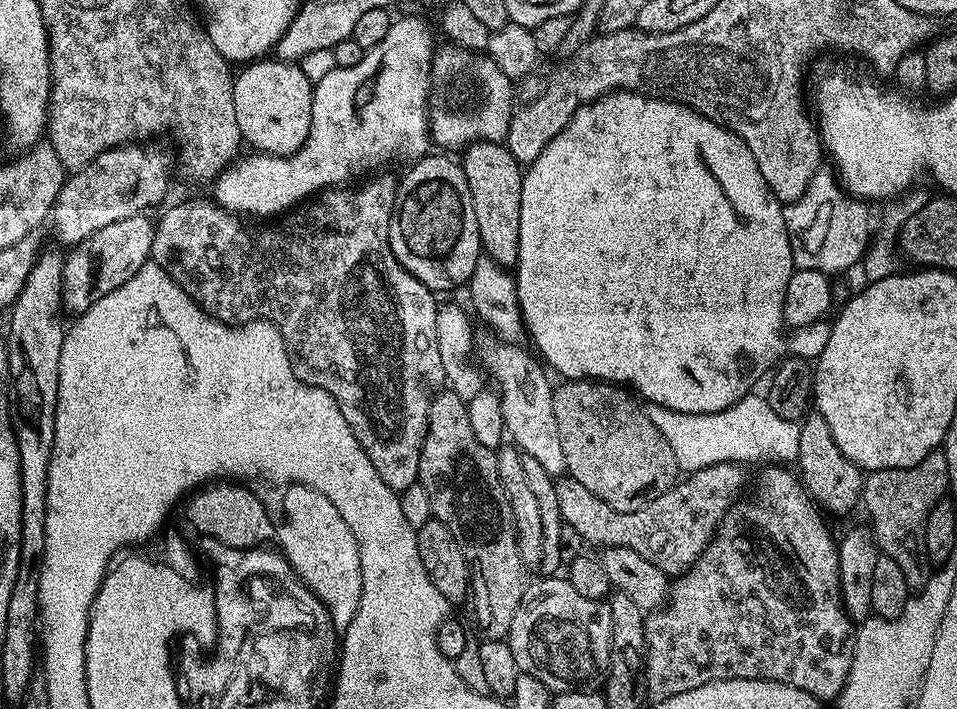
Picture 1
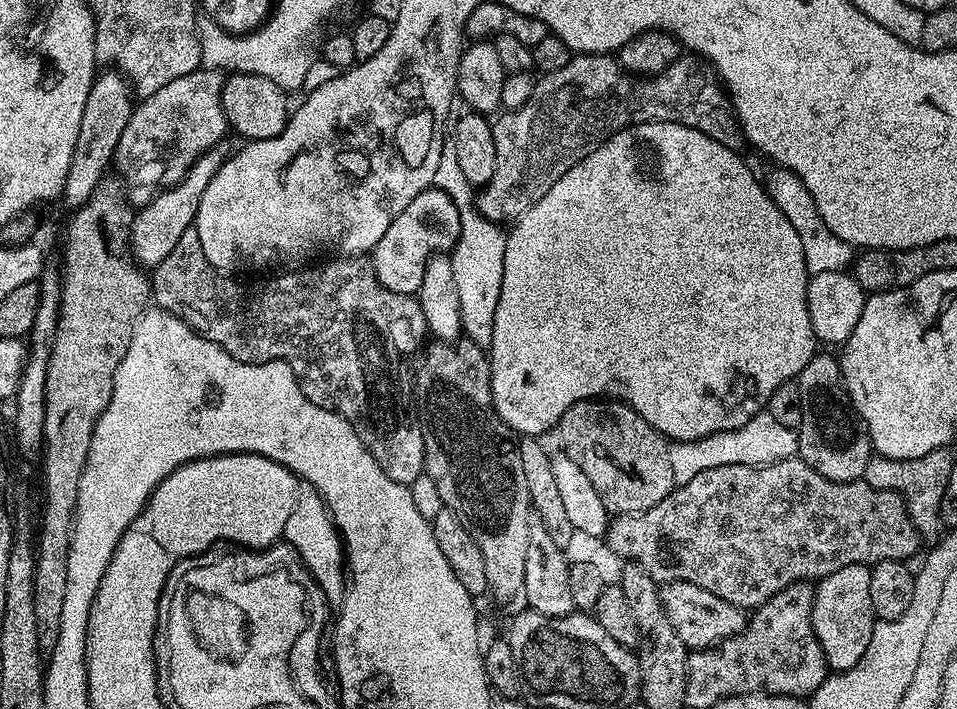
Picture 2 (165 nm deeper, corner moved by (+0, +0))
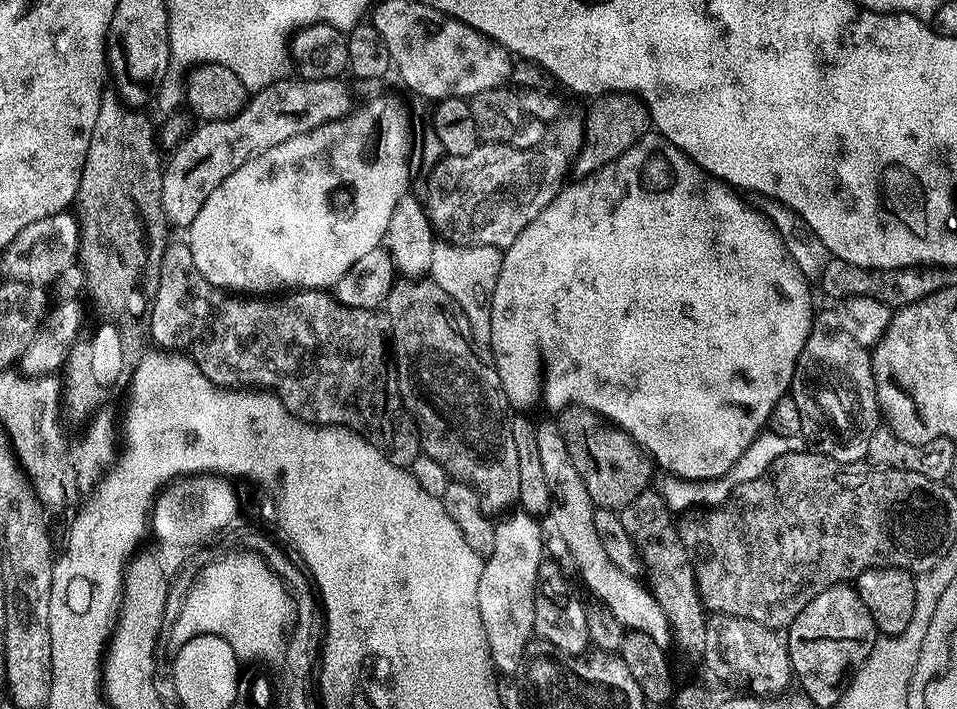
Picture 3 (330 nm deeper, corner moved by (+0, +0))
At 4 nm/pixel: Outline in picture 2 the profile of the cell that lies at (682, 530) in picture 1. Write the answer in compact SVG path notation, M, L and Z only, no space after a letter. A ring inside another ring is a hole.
M799 458L791 460L779 460L773 464L735 464L734 466L714 466L710 470L702 470L702 474L694 474L690 482L673 488L670 495L662 498L658 506L650 506L645 512L626 512L617 515L608 525L606 541L608 548L616 556L621 556L621 561L640 564L653 580L665 584L675 580L690 582L696 586L708 590L711 594L725 599L741 610L755 610L765 604L774 594L786 590L792 584L805 582L819 582L825 576L834 574L834 570L842 570L842 566L854 566L855 564L873 565L883 560L911 561L911 556L922 548L922 541L914 522L908 516L908 507L904 505L904 499L894 491L887 488L875 488L864 483L863 480L854 482L834 482L830 478L822 478L818 470L814 470L807 462Z

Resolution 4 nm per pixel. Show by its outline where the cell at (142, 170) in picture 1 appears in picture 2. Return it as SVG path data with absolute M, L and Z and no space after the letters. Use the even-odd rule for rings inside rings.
M203 66L143 97L133 107L130 122L118 138L114 172L124 185L124 194L133 206L149 204L160 192L174 186L188 173L190 166L208 148L221 143L229 131L222 106L225 73Z

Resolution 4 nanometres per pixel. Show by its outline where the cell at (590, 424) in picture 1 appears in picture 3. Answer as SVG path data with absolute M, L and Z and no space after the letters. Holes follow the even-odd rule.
M569 406L563 409L559 416L560 433L562 438L566 438L566 450L570 450L570 458L574 458L574 467L578 474L582 474L582 482L586 482L586 490L596 508L623 510L649 491L648 483L652 480L652 472L654 473L653 461L629 432L623 432L615 424L588 408Z

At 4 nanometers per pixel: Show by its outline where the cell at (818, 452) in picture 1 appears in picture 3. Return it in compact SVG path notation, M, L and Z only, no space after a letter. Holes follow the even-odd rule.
M835 311L813 315L806 346L798 354L790 394L798 402L798 414L802 414L800 435L811 451L843 464L858 464L867 457L870 438L882 424L872 359L869 349L846 334Z

